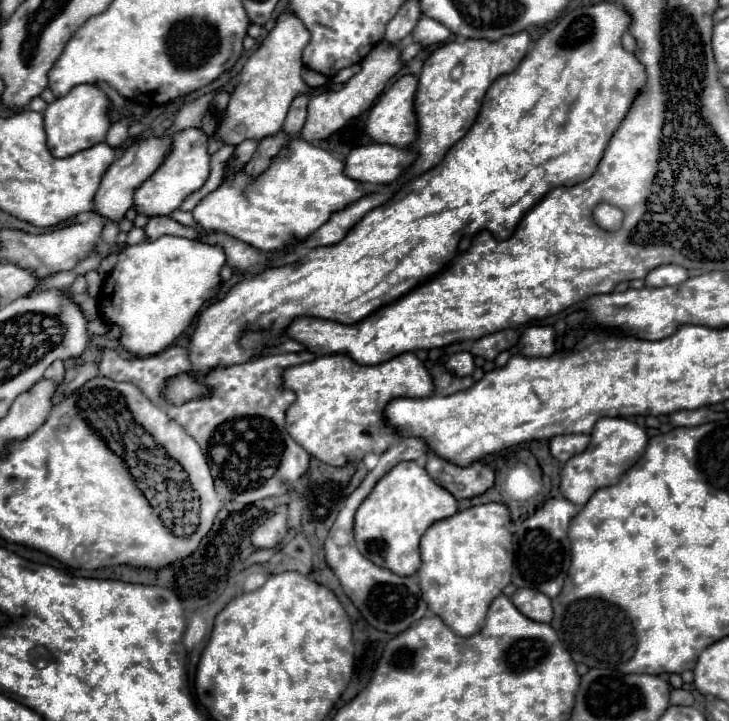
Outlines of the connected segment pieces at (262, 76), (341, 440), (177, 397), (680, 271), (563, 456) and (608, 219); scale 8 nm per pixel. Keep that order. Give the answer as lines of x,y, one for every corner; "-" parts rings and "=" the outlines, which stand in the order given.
283,10
277,16
277,22
273,30
265,36
261,46
249,56
247,64
243,66
239,74
239,84
235,92
231,94
229,106
227,106
227,116
217,128
217,136
225,144
241,144
243,140
255,138
263,140
265,136
271,136
273,132
279,132
283,128
289,104
293,102
295,96
301,92
311,92
311,88
303,82
301,70
301,52
309,44
309,30
305,24
297,18
295,12
=
411,352
377,366
359,366
343,354
319,356
307,364
285,368
281,386
295,394
295,402
285,412
287,432
311,456
331,466
343,466
347,460
361,460
369,452
383,454
399,440
385,424
385,406
393,398
425,398
433,392
429,372
=
177,376
177,380
171,380
167,384
167,400
173,404
181,404
185,400
205,394
209,394
209,390
203,384
199,384
199,380
189,376
=
667,264
667,266
659,266
653,268
647,276
645,276
645,286
675,286
681,284
689,278
687,270
679,264
=
565,434
565,436
555,436
551,438
551,454
559,462
567,462
571,456
581,454
589,446
591,436
589,434
=
609,204
597,206
595,212
593,212
593,216
595,216
597,224
601,224
601,228
613,230
613,228
619,228
621,226
621,210
619,208
613,208

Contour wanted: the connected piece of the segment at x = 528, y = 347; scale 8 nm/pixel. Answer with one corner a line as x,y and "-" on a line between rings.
527,326
517,346
523,356
551,356
555,352
555,330
553,326

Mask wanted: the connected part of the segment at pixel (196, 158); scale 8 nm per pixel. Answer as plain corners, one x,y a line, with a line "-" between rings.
187,128
177,132
173,136
173,148
165,158
165,162
161,164
161,168
153,176
149,176
135,192
133,206
137,214
161,216
175,212
189,194
197,192
205,184
209,176
209,160
211,158
207,154
207,134
203,130

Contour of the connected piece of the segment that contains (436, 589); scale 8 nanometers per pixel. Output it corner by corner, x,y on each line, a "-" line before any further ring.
481,504
439,520
421,536
421,568
417,572
425,602
457,636
477,634
489,604
511,582
513,544
509,530
509,508
505,504

